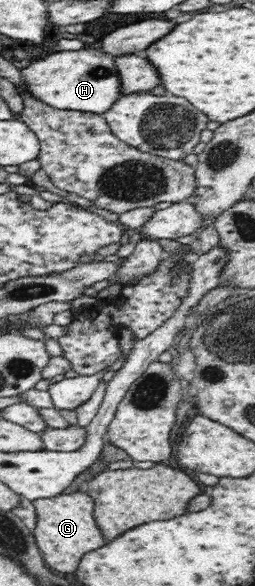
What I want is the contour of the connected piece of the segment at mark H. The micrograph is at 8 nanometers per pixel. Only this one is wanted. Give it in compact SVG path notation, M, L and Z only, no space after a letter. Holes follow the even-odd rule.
M98 49L60 51L22 69L29 94L56 109L103 114L123 95L114 57ZM76 53L76 57L72 57Z

